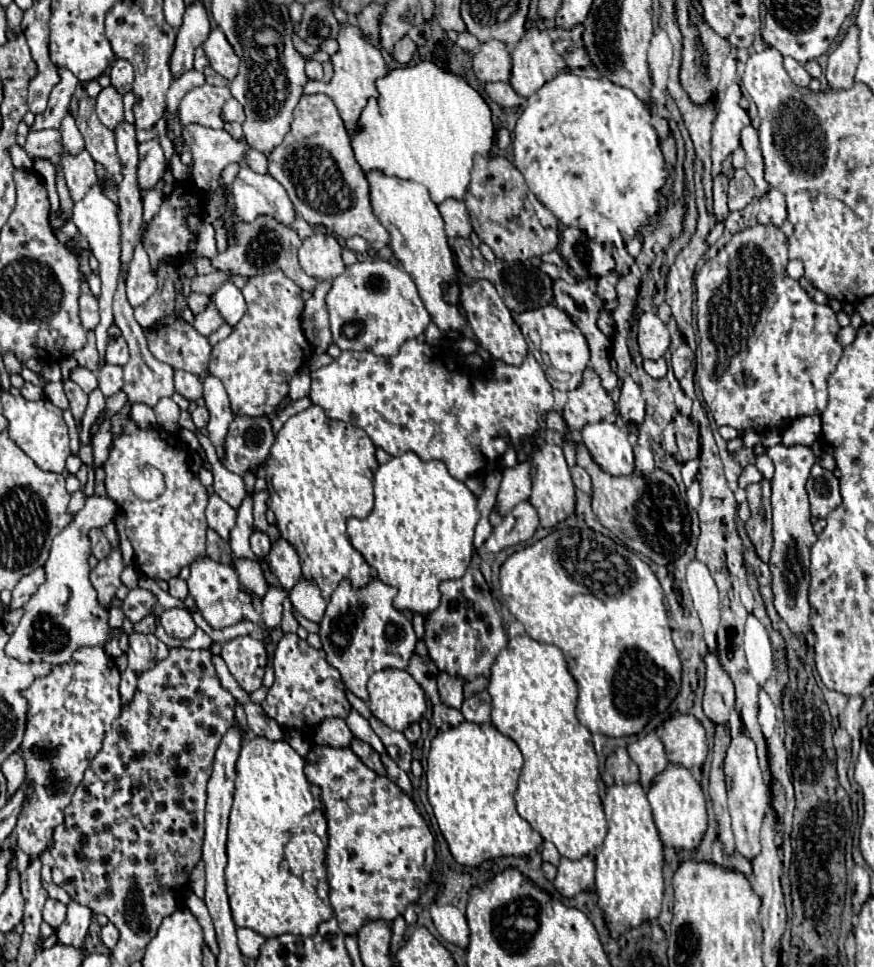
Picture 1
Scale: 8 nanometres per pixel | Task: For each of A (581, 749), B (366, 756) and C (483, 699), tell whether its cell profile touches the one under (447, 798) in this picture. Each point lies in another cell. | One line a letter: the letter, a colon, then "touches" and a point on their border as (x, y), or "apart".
A: touches (518, 779)
B: apart
C: touches (476, 722)

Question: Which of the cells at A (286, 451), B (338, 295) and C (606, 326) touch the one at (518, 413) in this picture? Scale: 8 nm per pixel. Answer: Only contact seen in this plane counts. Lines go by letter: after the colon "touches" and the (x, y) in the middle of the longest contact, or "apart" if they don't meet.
A: touches (346, 422)
B: touches (377, 354)
C: apart

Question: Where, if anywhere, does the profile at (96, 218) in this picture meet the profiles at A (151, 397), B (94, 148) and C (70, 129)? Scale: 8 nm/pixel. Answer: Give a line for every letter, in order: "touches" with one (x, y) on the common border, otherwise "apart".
A: touches (113, 296)
B: touches (110, 177)
C: apart

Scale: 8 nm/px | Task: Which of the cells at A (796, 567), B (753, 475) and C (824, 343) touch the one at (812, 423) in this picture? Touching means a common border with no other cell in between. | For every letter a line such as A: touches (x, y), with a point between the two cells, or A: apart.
A: touches (795, 443)
B: apart
C: touches (804, 415)

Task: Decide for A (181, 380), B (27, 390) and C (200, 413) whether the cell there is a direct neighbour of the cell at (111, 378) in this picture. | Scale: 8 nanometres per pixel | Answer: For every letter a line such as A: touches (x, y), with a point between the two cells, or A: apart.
A: apart
B: apart
C: apart

